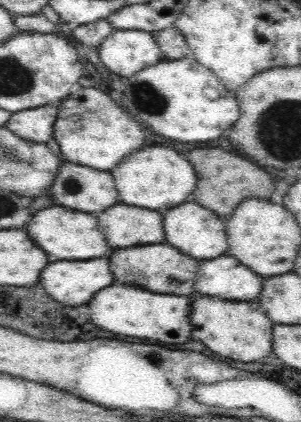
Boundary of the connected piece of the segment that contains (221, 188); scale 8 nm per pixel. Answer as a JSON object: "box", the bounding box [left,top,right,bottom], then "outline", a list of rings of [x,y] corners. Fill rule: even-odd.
{"box":[187,148,273,216],"outline":[[[195,148],[189,152],[187,160],[193,164],[195,174],[197,174],[197,186],[195,186],[195,192],[191,192],[193,200],[197,204],[203,204],[203,208],[209,206],[219,216],[231,214],[237,208],[237,204],[249,196],[265,200],[271,194],[273,180],[267,172],[263,172],[255,164],[251,164],[239,156],[233,156],[221,148],[209,148],[209,150]]]}

